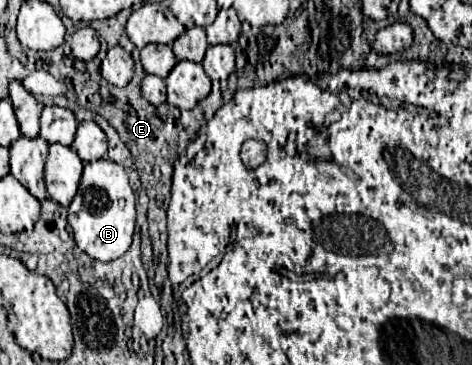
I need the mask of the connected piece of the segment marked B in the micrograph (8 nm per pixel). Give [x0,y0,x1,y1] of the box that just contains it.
[69,159,135,261]

